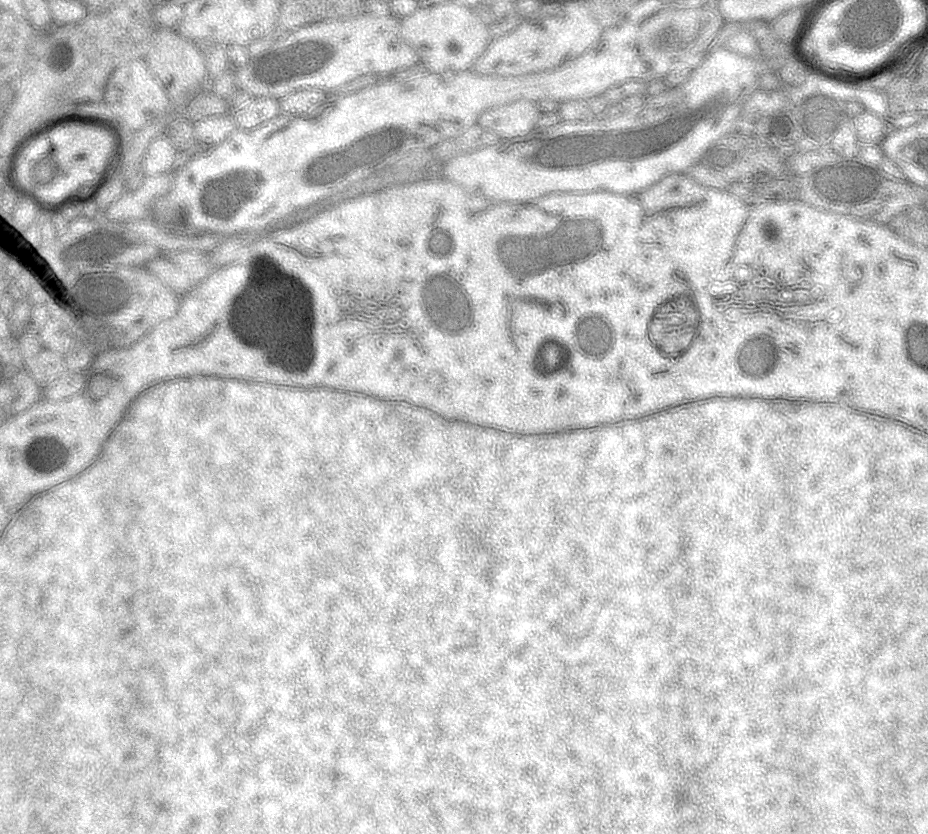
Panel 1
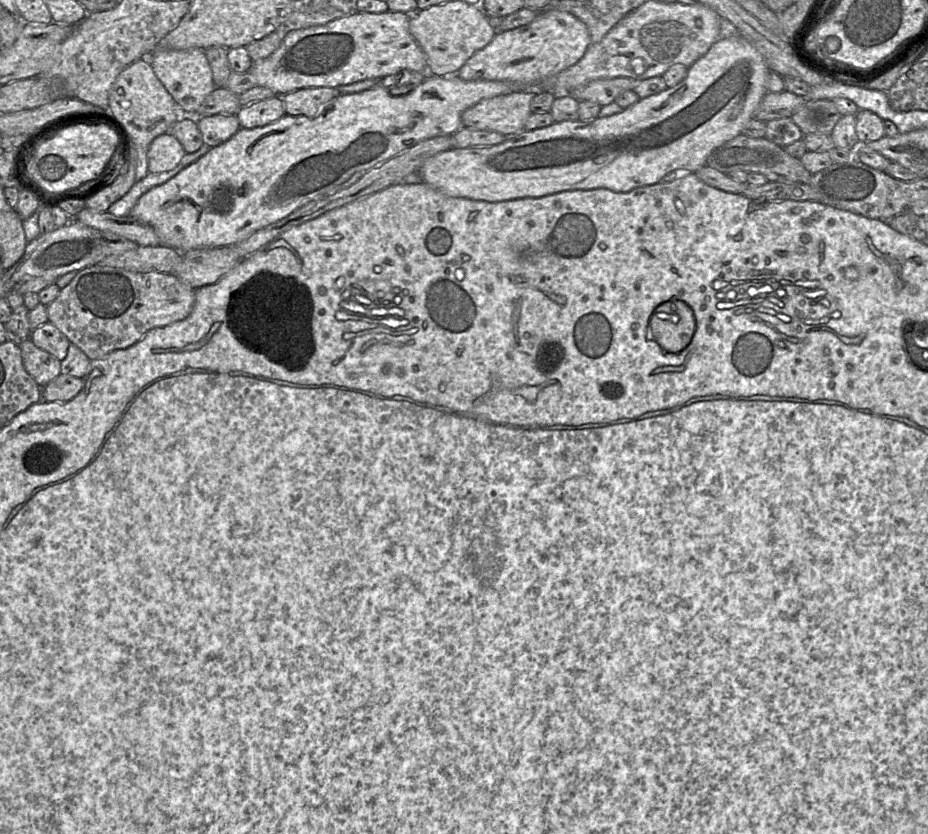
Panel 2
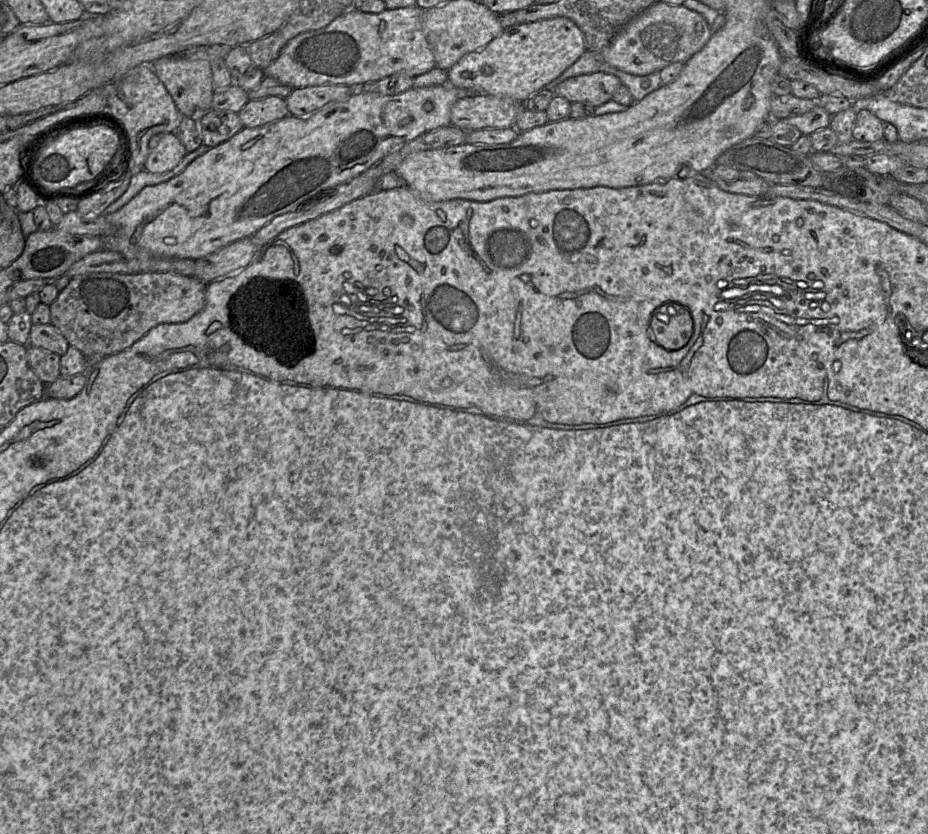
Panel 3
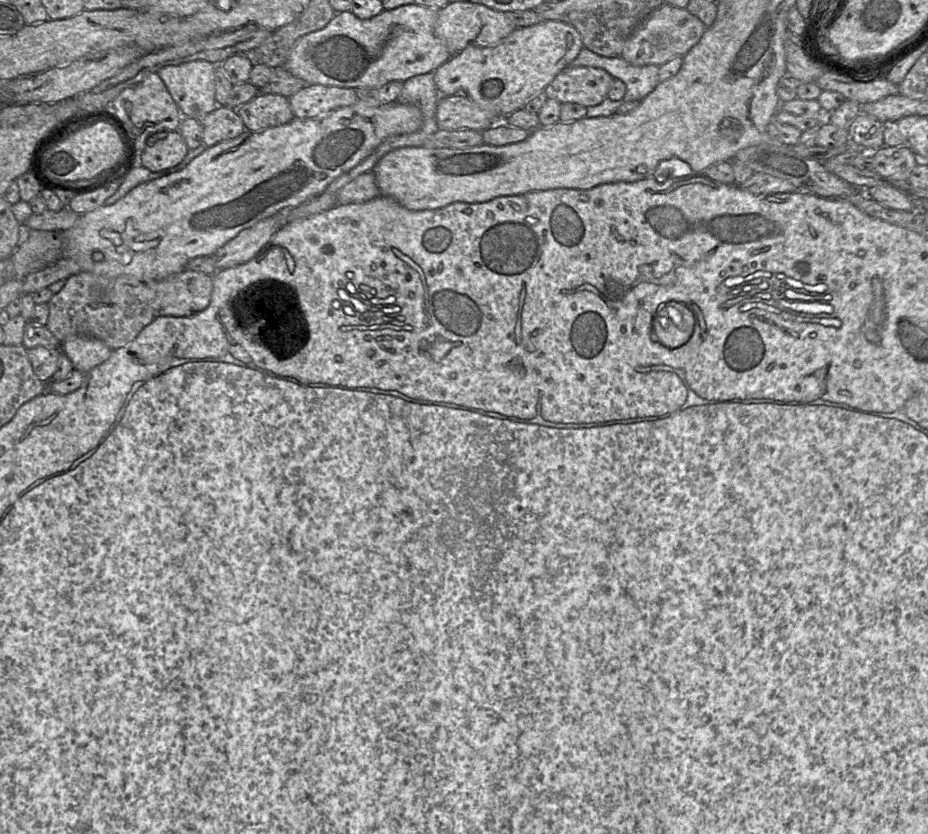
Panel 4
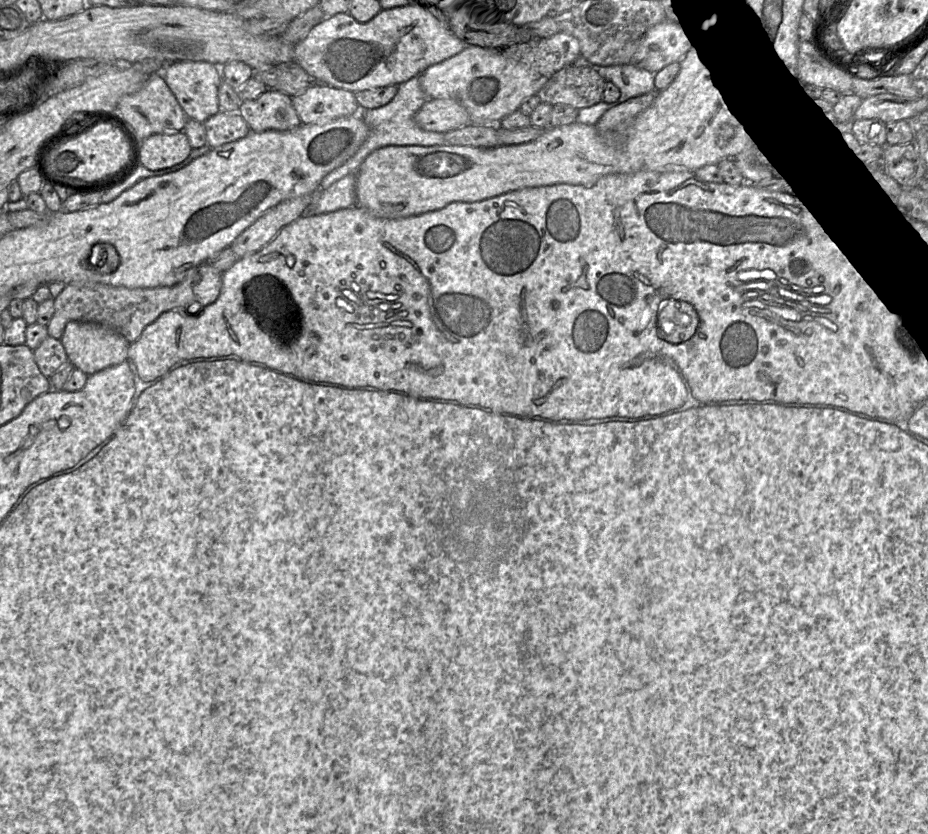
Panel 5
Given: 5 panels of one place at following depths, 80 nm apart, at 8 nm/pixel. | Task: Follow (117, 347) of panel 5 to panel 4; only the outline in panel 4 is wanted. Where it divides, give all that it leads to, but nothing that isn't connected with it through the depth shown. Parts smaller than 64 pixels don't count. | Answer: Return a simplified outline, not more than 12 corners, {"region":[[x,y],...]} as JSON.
{"region":[[69,337],[61,343],[83,374],[105,362],[112,350],[101,340]]}

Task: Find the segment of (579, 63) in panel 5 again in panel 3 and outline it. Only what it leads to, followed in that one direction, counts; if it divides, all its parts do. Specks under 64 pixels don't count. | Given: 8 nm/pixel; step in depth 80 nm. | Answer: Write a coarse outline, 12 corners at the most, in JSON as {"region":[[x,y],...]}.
{"region":[[595,72],[568,78],[553,92],[570,103],[598,107],[621,84]]}

